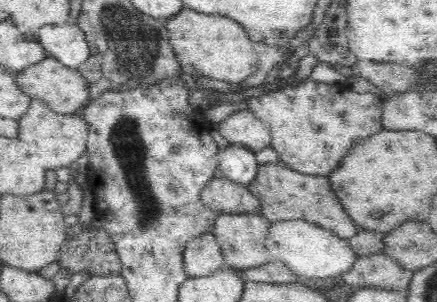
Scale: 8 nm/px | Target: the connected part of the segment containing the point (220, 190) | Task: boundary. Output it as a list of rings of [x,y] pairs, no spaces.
[[[213,177],[200,192],[205,205],[218,214],[260,214],[260,202],[241,183]]]

